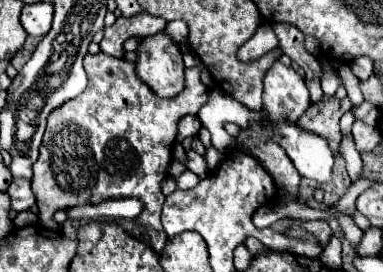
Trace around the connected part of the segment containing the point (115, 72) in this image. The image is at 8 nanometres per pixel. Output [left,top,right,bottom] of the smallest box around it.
[33,52,207,230]

